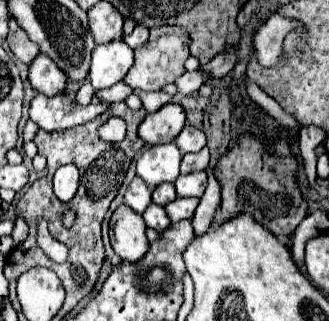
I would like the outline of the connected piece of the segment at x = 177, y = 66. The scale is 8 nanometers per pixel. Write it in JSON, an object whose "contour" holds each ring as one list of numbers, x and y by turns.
{"contour":[[177,26,153,28,151,38,135,50,135,62,123,82,127,82,131,88,139,88,145,92,161,90,165,84,171,84,185,74,187,58,189,58,189,34,185,32,185,28,177,28]]}

